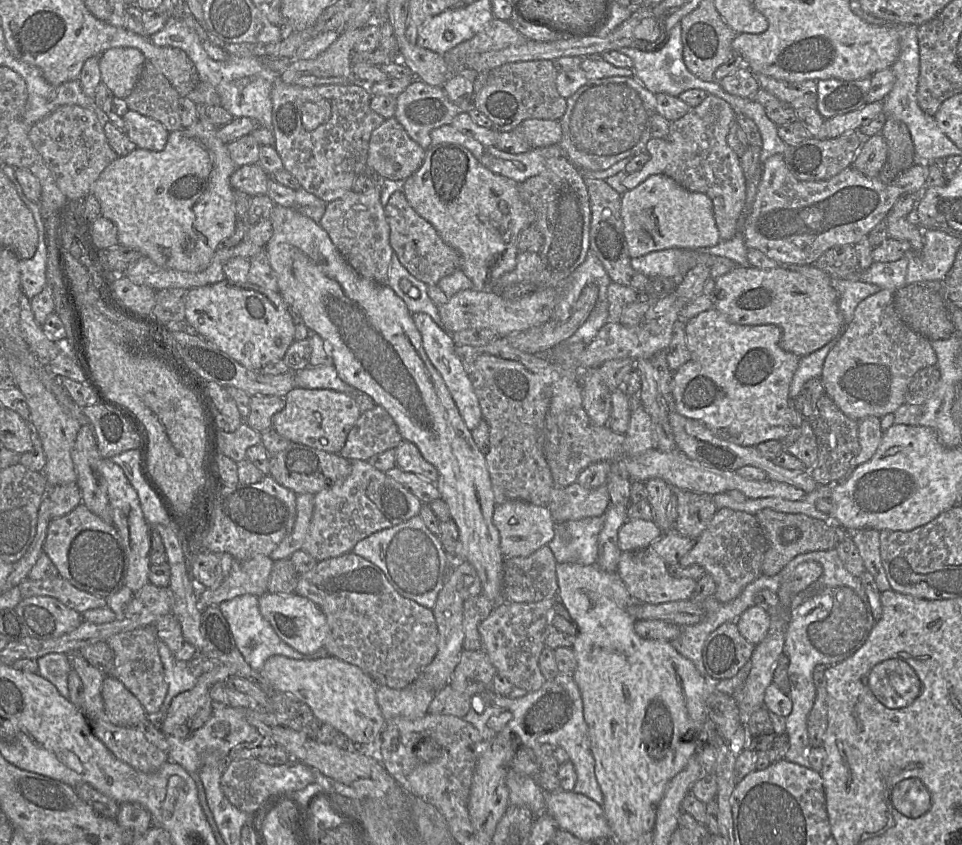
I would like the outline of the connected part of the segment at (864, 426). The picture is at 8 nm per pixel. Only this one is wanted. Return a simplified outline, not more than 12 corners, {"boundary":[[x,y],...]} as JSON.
{"boundary":[[881,418],[858,421],[860,452],[847,473],[833,485],[848,481],[855,469],[869,461],[882,440]]}

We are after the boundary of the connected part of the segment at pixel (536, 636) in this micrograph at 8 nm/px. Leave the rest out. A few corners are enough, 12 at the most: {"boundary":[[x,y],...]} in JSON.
{"boundary":[[558,597],[498,604],[478,627],[497,674],[527,692]]}

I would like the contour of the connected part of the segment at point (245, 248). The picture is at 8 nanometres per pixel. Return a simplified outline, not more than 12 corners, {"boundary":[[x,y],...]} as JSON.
{"boundary":[[243,239],[219,247],[197,273],[166,269],[142,256],[125,275],[156,291],[211,285],[226,279],[223,266],[250,259],[264,246]]}

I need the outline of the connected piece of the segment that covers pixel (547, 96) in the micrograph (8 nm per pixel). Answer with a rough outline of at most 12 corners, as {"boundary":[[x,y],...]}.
{"boundary":[[550,60],[489,71],[473,98],[498,132],[560,120]]}

